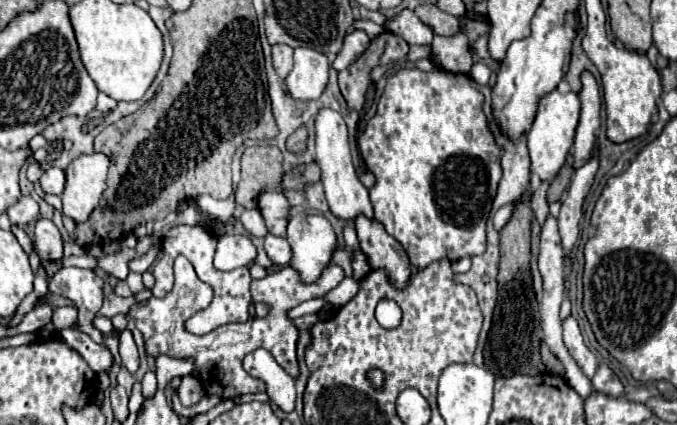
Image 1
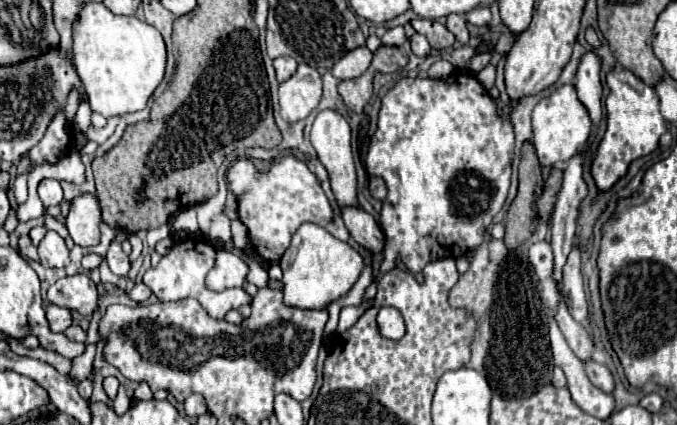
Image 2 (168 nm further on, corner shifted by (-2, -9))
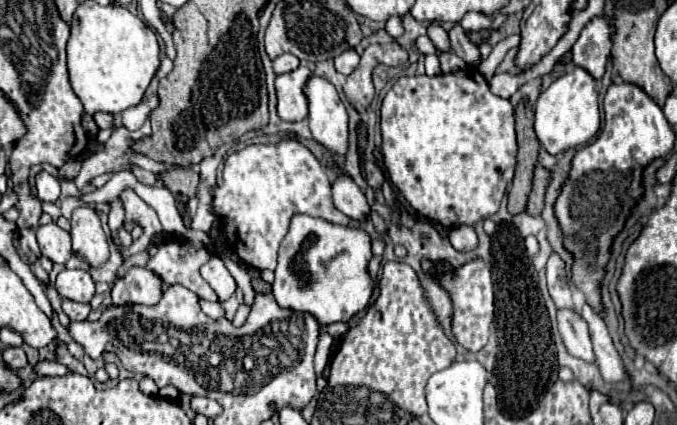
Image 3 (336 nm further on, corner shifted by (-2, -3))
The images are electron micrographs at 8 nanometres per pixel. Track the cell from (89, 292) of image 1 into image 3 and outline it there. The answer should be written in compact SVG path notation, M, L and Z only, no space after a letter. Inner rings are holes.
M62 269L56 277L54 287L62 297L78 303L90 303L94 295L94 281L90 273L82 269Z

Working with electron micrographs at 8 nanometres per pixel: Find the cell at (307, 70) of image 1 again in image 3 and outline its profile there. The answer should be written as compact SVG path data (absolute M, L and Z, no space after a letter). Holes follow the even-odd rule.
M304 65L276 77L278 115L284 121L302 121L308 115L308 97L304 93L312 71Z

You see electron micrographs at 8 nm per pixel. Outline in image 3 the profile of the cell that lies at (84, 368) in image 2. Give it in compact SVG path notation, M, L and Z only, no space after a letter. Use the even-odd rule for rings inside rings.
M42 361L42 363L34 365L34 371L44 375L44 377L62 377L62 375L72 373L70 367L66 367L62 363L52 363L52 361Z

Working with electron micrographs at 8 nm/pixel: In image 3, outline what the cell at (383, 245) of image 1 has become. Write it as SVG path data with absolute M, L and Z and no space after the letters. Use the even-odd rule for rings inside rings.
M338 177L336 183L332 185L332 195L334 195L334 205L338 211L348 215L350 219L364 221L370 217L370 205L360 191L360 187L350 179L350 177Z

